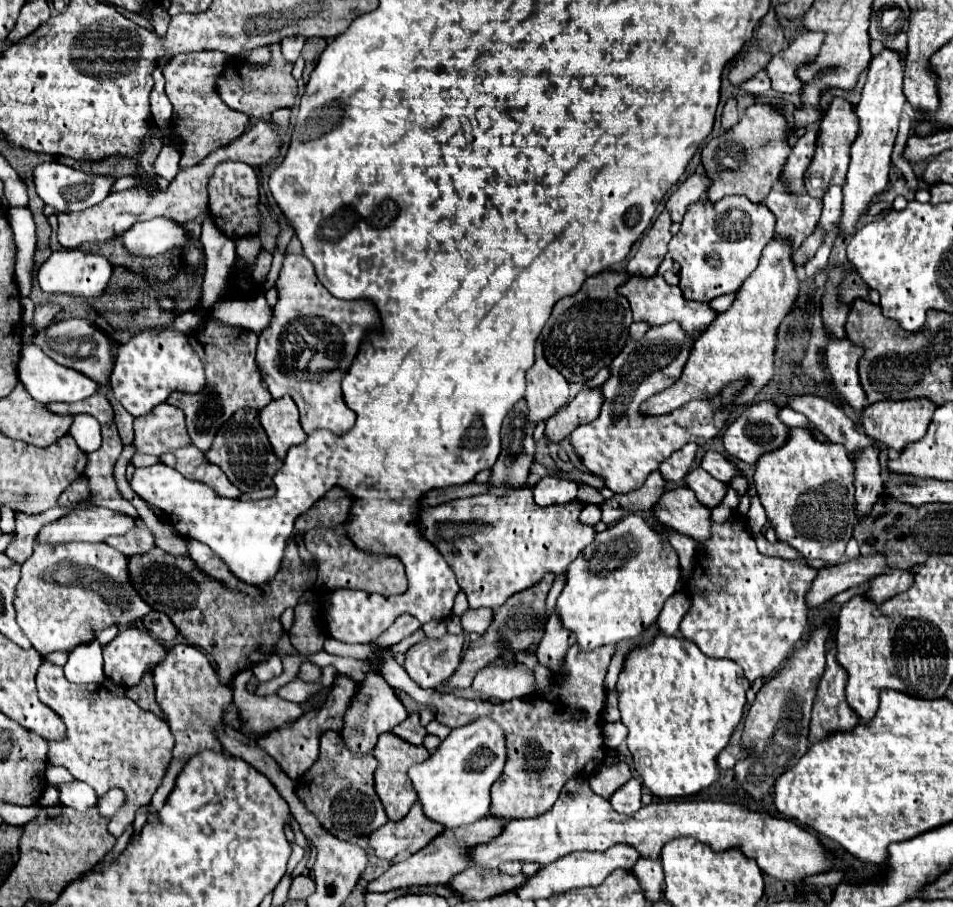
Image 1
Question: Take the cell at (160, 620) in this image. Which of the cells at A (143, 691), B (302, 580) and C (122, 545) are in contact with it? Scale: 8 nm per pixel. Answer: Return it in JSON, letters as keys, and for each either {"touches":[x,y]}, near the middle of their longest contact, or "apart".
{"A":"apart","B":{"touches":[170,619]},"C":"apart"}

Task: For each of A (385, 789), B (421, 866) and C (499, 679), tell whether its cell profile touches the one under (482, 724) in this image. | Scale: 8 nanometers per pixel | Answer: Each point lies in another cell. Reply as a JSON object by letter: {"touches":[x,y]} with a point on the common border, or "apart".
{"A":{"touches":[410,778]},"B":{"touches":[468,824]},"C":"apart"}

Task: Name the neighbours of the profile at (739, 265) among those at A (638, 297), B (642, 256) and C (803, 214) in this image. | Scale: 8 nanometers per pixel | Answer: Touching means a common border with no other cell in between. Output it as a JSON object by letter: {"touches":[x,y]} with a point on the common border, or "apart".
{"A":{"touches":[689,299]},"B":{"touches":[668,244]},"C":{"touches":[773,216]}}

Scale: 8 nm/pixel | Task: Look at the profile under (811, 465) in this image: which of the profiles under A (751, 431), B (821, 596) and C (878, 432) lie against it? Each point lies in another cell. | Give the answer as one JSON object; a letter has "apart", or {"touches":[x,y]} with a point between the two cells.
{"A":{"touches":[774,449]},"B":{"touches":[836,563]},"C":"apart"}

